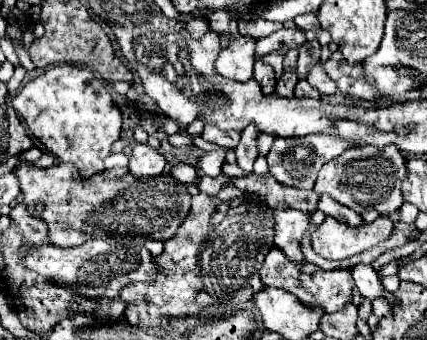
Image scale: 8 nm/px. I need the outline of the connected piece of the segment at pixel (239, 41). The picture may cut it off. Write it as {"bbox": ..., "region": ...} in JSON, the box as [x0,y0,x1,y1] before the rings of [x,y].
{"bbox":[215,16,257,82],"region":[[[217,16],[215,18],[215,30],[221,34],[227,34],[229,44],[221,50],[215,68],[221,76],[247,82],[253,78],[253,64],[255,64],[255,44],[257,40],[251,36],[243,36],[237,28],[235,18],[229,16]]]}

